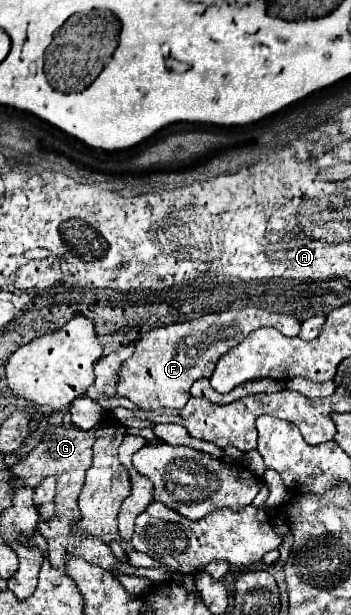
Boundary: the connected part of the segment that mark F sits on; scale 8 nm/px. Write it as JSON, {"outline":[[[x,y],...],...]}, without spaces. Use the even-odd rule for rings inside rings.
{"outline":[[[242,308],[222,314],[206,314],[198,320],[180,322],[164,328],[156,328],[136,340],[136,352],[122,364],[118,394],[128,398],[140,410],[158,408],[181,409],[190,398],[190,386],[198,378],[210,378],[218,358],[232,346],[242,342],[250,332],[262,326],[272,326],[284,336],[298,336],[300,320],[288,314],[274,314],[262,308]]]}

